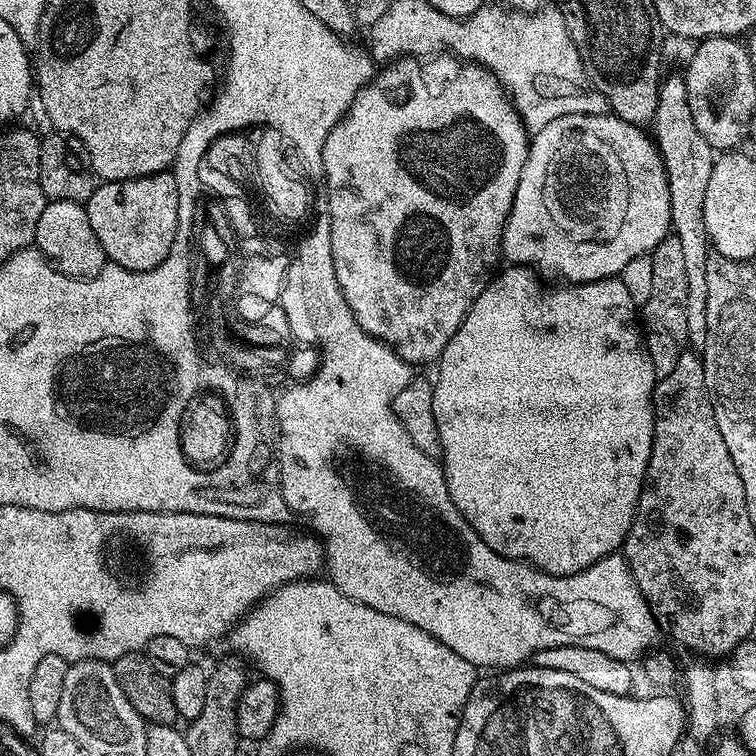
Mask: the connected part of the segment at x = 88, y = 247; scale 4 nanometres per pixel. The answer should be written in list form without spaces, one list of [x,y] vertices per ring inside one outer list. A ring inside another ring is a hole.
[[[48,200],[45,203],[42,218],[38,218],[38,230],[34,244],[60,271],[79,280],[92,279],[93,276],[98,275],[104,269],[106,263],[102,242],[98,242],[98,234],[94,234],[94,230],[90,226],[88,209],[83,203],[75,200]]]

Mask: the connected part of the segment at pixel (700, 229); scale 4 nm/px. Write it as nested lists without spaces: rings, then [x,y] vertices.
[[[666,75],[659,81],[658,102],[650,125],[650,135],[660,152],[666,170],[666,182],[670,186],[671,231],[681,243],[685,258],[687,282],[686,328],[691,349],[702,350],[708,343],[706,330],[707,271],[706,262],[712,255],[711,243],[706,230],[704,207],[706,206],[706,186],[710,183],[710,170],[714,150],[698,134],[694,126],[694,116],[690,114],[690,102],[686,98],[686,82],[683,75]]]

